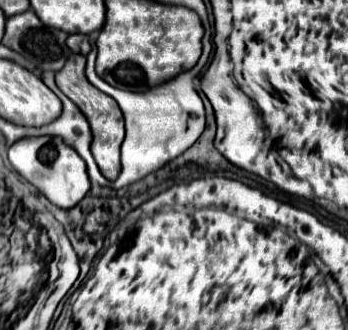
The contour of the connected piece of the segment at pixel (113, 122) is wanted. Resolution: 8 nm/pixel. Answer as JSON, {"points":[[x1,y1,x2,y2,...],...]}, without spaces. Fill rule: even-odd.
{"points":[[70,55,64,69,60,73,56,73,56,85,86,115,90,129,92,129,92,135,94,135,92,137,92,155,94,155,102,175,112,181,120,173,120,145,125,137,125,123,118,103,88,83,88,79,84,75,84,65,86,65,84,55]]}

